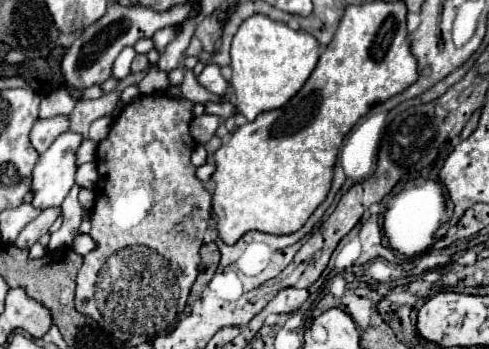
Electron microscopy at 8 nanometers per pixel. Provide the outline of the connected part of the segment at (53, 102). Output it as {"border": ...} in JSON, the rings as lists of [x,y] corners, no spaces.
{"border":[[[59,88],[59,90],[41,98],[39,116],[51,118],[51,116],[57,116],[57,114],[69,114],[73,108],[75,108],[75,100],[69,96],[69,92],[65,88]]]}

